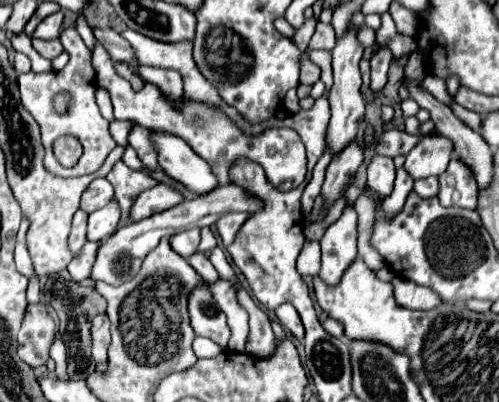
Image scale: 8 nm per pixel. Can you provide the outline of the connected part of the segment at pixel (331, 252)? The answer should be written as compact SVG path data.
M346 205L340 219L332 223L324 237L320 239L322 245L322 269L320 277L326 283L340 281L340 273L348 269L348 265L356 257L356 239L358 239L358 213L352 205Z

